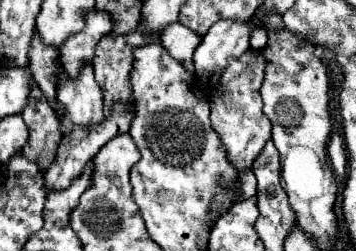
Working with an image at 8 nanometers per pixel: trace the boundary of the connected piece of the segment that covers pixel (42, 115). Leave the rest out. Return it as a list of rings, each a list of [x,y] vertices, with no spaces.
[[[35,79],[29,81],[31,95],[23,109],[23,121],[29,127],[29,139],[25,147],[21,149],[21,155],[25,155],[29,161],[37,163],[41,171],[47,171],[51,163],[55,161],[59,141],[63,139],[59,131],[59,119]]]

